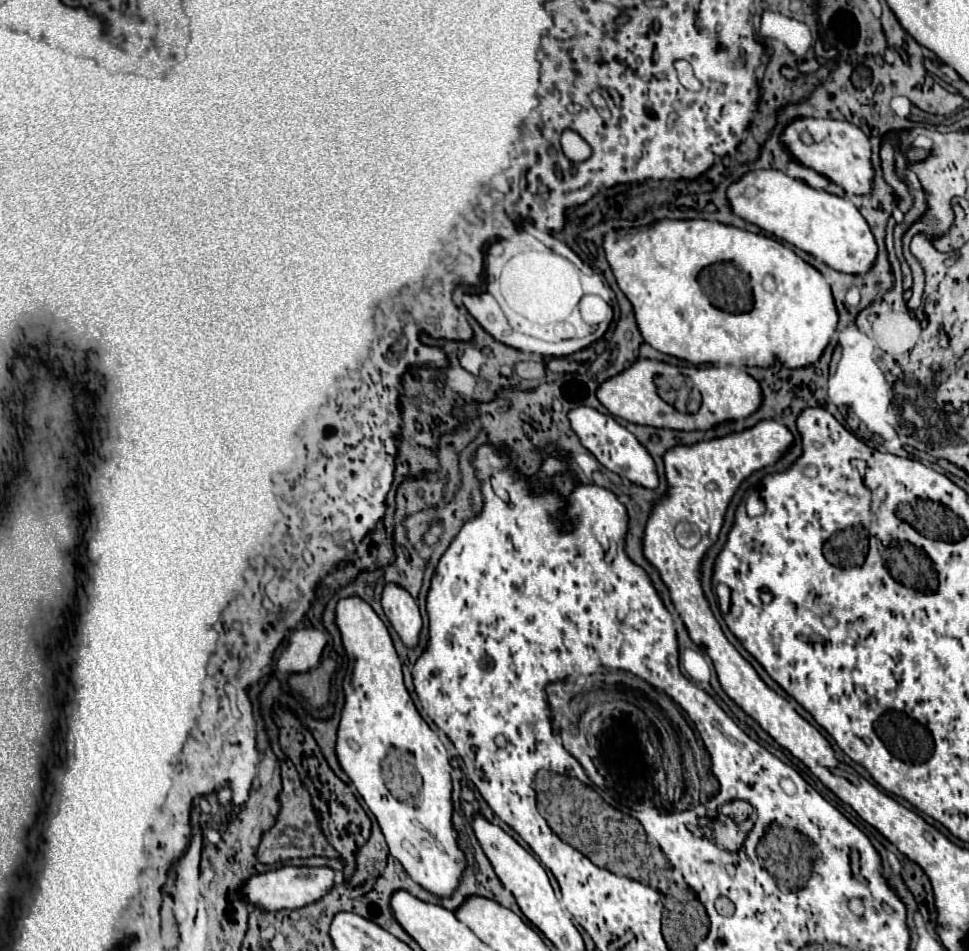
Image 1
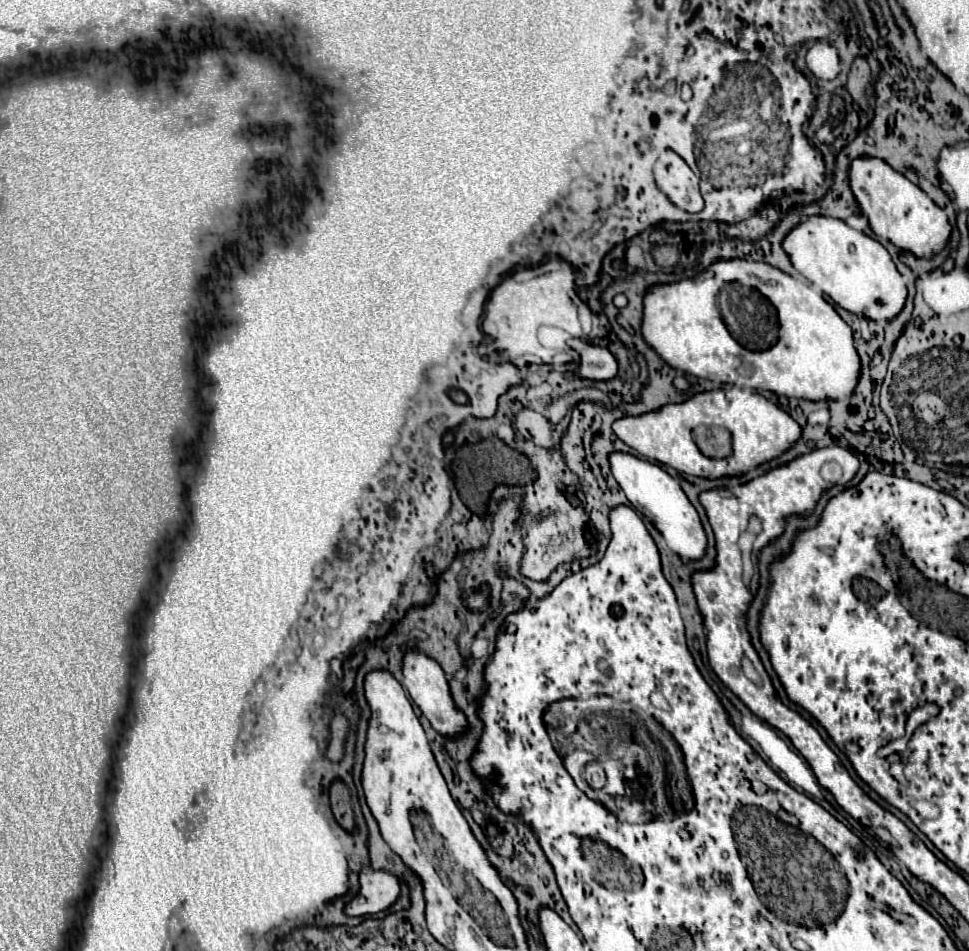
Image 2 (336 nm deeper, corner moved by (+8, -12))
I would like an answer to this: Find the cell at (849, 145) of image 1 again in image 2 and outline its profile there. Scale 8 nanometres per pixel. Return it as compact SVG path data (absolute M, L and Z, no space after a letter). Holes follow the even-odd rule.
M853 158L849 164L849 188L867 216L871 230L897 248L913 252L919 258L929 258L941 252L947 244L951 226L947 222L947 214L933 204L933 200L909 182L903 174L895 172L881 158Z

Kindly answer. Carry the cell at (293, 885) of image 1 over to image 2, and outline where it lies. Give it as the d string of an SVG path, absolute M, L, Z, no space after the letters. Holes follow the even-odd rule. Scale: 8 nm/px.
M363 868L359 874L359 894L345 906L347 916L369 916L391 906L399 896L399 880L391 872Z

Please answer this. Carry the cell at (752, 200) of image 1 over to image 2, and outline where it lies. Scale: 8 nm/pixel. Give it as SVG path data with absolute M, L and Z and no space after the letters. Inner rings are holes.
M809 216L783 238L781 246L795 270L799 270L815 288L825 292L835 304L857 316L885 322L897 316L905 304L907 286L889 252L875 238L853 230L843 220Z

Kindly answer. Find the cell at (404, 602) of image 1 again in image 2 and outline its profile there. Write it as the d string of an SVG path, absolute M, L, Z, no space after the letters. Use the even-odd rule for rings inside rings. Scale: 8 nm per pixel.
M409 648L403 656L403 680L405 680L405 688L409 690L413 702L421 708L421 712L427 716L427 720L431 722L431 726L447 736L459 736L461 732L465 732L467 728L467 720L463 716L461 710L457 710L449 686L447 686L447 678L441 670L441 666L429 658L427 654L423 654L417 648Z

